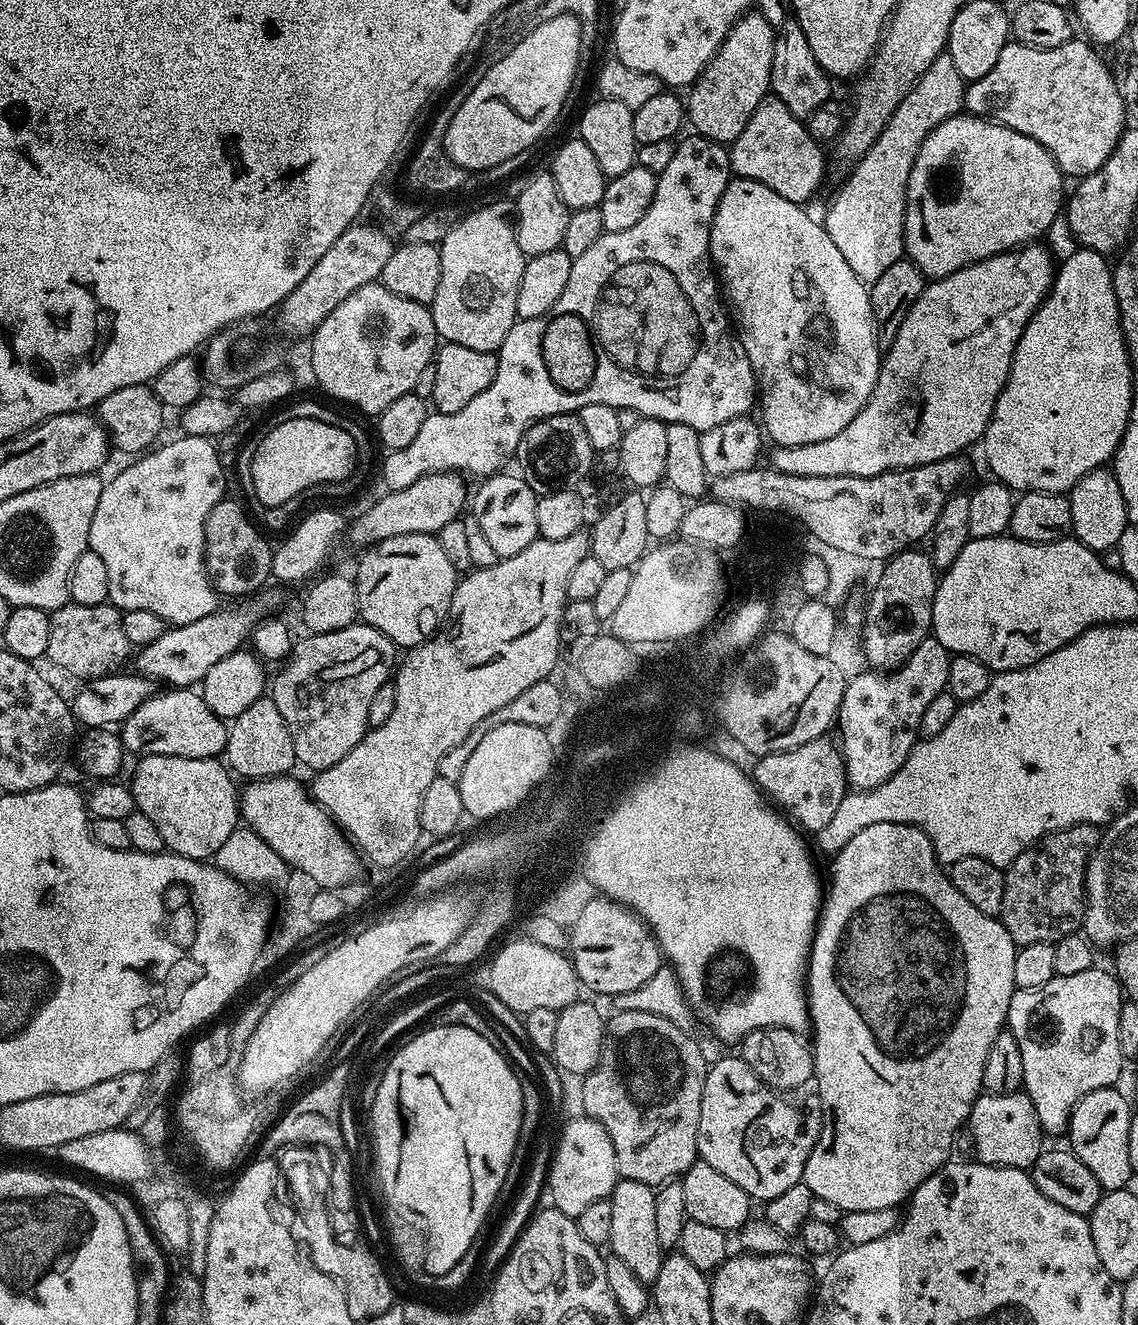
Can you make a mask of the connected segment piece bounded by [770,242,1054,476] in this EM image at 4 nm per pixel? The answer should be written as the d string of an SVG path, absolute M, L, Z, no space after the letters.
M1033 242L1013 248L1010 252L979 260L954 274L941 276L925 283L922 294L914 302L914 306L910 306L906 318L902 318L902 326L898 326L898 334L894 338L894 342L883 353L878 382L874 386L866 406L862 410L858 410L854 422L850 422L850 426L846 426L846 430L834 434L834 438L826 438L822 442L810 442L806 446L773 447L771 449L773 451L772 460L770 460L771 467L782 474L794 474L795 476L877 476L883 472L899 472L901 468L916 468L920 464L948 460L951 456L964 454L971 444L979 445L983 441L986 426L994 414L998 394L1002 394L1004 384L1008 380L1014 350L1018 346L1018 338L1022 338L1022 330L1028 325L1040 303L1047 298L1048 292L1052 289L1053 275L1052 253L1048 251L1047 247Z

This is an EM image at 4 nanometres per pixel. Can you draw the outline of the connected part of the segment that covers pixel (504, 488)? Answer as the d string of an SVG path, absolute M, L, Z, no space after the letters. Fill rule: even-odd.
M497 474L485 476L470 496L471 519L482 526L482 534L490 541L494 554L498 558L518 554L518 550L526 550L530 542L538 538L538 514L536 501L538 499L534 490L526 483L523 475L504 476ZM472 508L472 512L471 512Z

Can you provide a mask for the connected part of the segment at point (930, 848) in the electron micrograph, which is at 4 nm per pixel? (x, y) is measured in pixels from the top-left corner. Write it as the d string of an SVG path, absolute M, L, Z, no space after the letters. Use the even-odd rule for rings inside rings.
M874 822L868 824L854 838L844 841L844 845L831 857L832 877L827 877L826 891L822 896L822 907L820 910L820 919L816 922L816 933L812 935L812 947L808 953L806 961L806 995L808 997L808 1018L810 1021L810 1036L816 1039L816 1045L811 1045L812 1051L812 1075L814 1077L814 1089L820 1095L820 1112L824 1115L824 1121L820 1124L820 1132L815 1133L816 1141L810 1150L810 1158L804 1167L804 1179L808 1189L812 1192L817 1201L825 1200L828 1204L840 1208L841 1213L853 1212L854 1210L886 1210L887 1208L899 1209L911 1197L912 1191L930 1174L934 1174L944 1164L949 1163L953 1155L952 1143L956 1140L956 1131L963 1129L968 1123L968 1115L972 1109L972 1104L977 1096L982 1092L982 1066L986 1066L986 1053L990 1051L990 1045L994 1043L994 1038L998 1038L1000 1032L1005 1031L1008 1018L1008 1007L1010 998L1016 993L1017 986L1014 982L1014 958L1016 957L1017 945L1010 938L1006 926L999 918L982 914L982 910L977 910L964 895L958 894L954 882L948 876L947 871L938 863L938 857L932 840L926 838L926 834L915 824L899 824L898 822Z

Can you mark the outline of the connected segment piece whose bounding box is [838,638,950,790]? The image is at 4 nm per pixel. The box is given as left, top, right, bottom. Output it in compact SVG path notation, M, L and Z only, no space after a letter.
M934 638L923 640L906 658L906 662L887 674L872 674L868 680L868 697L864 708L856 708L856 688L845 683L844 697L838 713L838 747L844 758L844 774L856 790L875 790L899 773L902 762L918 743L922 714L938 694L948 687L948 662L950 654Z

